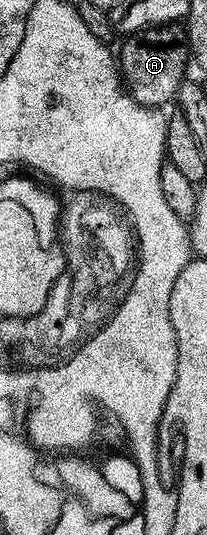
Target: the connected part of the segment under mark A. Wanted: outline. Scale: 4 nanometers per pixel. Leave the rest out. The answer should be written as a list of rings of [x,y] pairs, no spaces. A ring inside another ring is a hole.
[[[178,23],[162,24],[159,28],[146,28],[144,32],[133,32],[126,37],[127,40],[117,48],[117,67],[120,77],[131,97],[146,108],[159,108],[176,99],[179,87],[185,81],[187,60],[189,64],[189,48],[185,43],[185,32]]]

